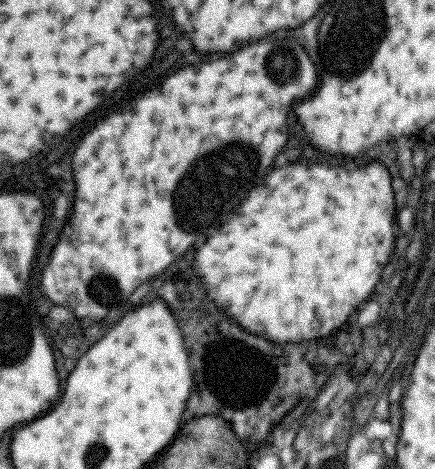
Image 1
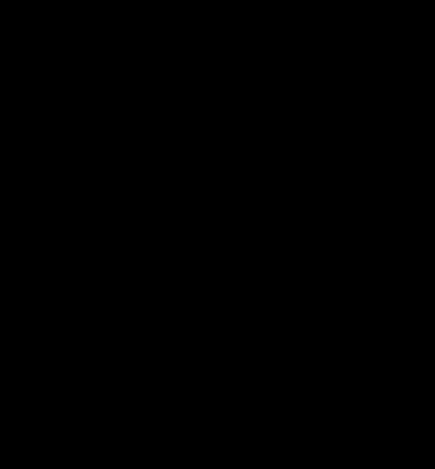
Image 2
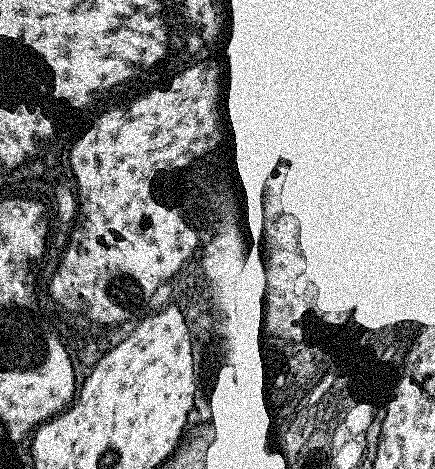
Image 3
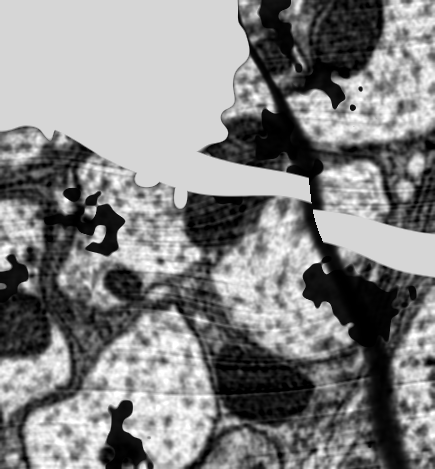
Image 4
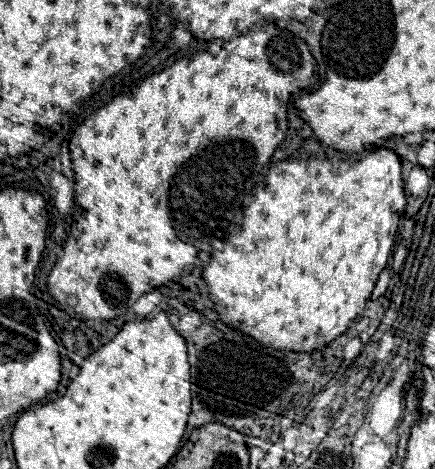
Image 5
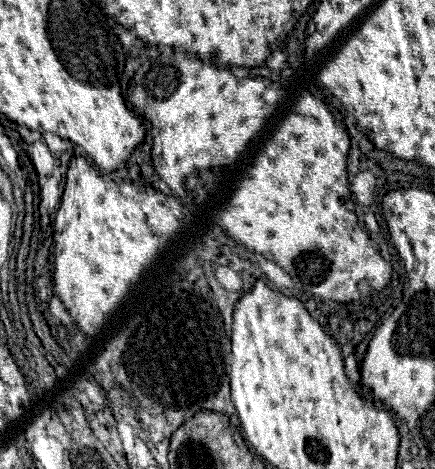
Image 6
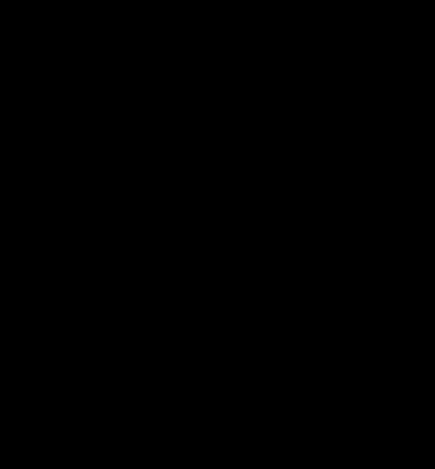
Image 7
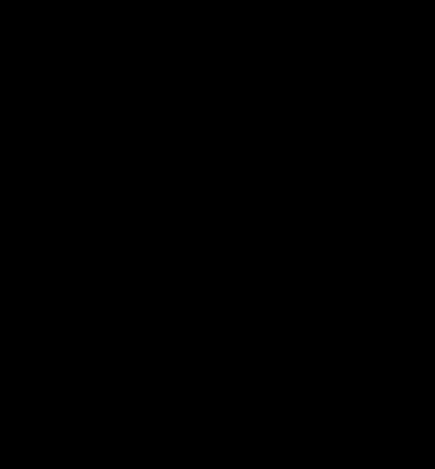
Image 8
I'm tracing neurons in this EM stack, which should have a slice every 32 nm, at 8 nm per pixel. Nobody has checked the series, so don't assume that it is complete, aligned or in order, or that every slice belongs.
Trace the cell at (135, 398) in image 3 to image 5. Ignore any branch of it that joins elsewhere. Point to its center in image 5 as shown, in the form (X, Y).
(129, 412)

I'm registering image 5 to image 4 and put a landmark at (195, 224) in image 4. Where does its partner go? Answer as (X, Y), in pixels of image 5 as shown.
(177, 215)

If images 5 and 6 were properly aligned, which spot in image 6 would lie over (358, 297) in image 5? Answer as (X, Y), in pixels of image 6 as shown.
(91, 318)

